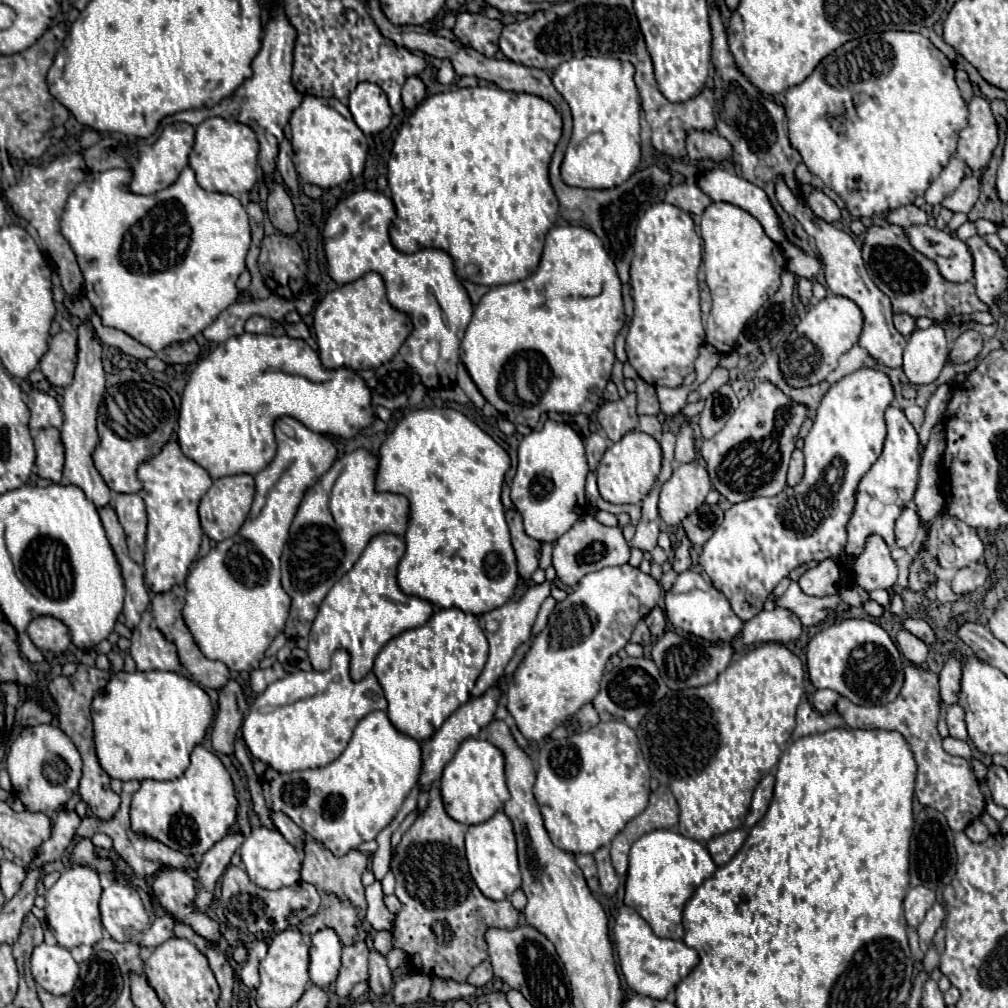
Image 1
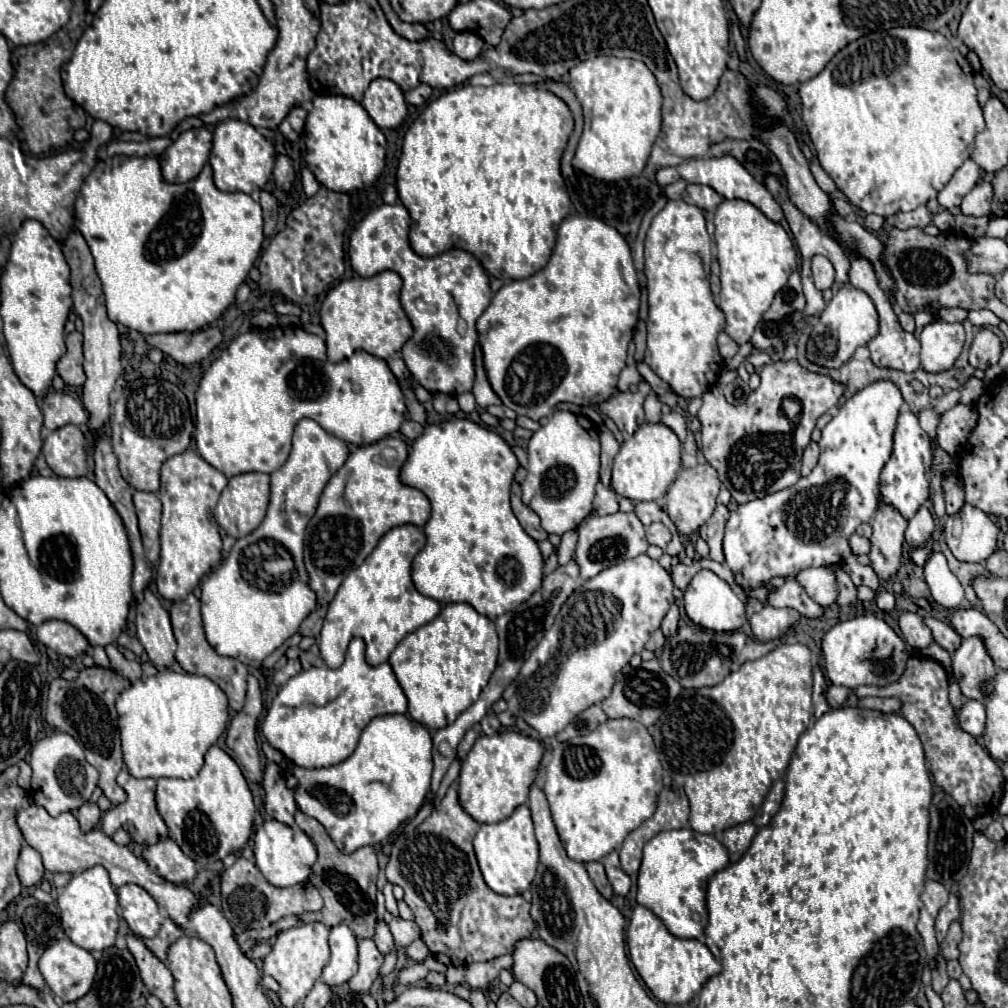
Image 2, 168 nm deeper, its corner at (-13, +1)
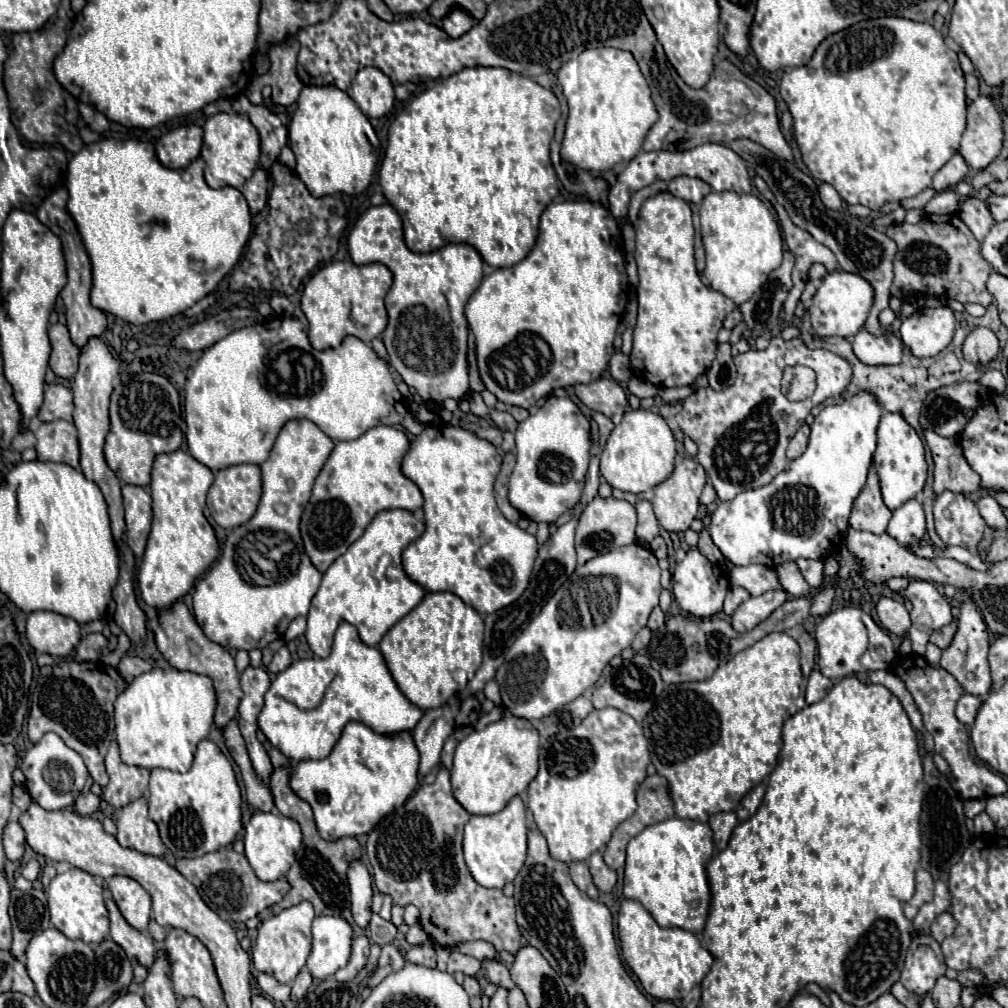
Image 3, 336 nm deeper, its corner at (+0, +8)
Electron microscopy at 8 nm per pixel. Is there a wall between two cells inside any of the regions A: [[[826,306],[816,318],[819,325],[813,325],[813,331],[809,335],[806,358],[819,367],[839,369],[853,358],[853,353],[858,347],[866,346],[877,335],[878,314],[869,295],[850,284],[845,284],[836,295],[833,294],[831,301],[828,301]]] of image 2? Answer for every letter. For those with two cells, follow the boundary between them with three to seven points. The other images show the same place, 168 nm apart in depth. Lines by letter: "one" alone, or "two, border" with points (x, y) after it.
A: one

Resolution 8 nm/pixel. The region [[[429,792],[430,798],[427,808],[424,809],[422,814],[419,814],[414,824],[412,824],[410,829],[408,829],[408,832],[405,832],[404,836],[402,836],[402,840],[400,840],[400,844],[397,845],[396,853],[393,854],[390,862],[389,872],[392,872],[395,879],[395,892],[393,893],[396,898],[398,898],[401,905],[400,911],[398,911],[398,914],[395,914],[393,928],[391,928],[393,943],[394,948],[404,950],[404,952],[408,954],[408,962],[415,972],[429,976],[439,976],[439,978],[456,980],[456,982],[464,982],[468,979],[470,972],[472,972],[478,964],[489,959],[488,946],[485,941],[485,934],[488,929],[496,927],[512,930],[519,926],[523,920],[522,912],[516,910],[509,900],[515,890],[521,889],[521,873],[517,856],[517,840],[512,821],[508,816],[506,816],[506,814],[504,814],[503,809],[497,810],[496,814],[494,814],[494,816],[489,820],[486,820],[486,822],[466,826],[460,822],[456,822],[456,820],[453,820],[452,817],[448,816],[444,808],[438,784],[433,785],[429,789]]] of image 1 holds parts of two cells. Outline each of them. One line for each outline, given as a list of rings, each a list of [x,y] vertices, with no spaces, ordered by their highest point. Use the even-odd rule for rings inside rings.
[[[438,784],[433,785],[429,792],[427,808],[419,814],[408,832],[402,836],[390,862],[389,872],[392,872],[395,879],[393,893],[401,905],[391,928],[393,943],[394,948],[404,950],[408,954],[408,962],[415,972],[464,982],[478,964],[489,959],[485,941],[488,929],[496,927],[512,930],[521,924],[522,912],[516,910],[509,899],[493,901],[480,893],[466,861],[465,834],[468,826],[448,816]]]
[[[503,809],[497,810],[486,822],[468,826],[465,853],[472,879],[485,898],[493,901],[507,900],[515,890],[521,889],[516,835],[512,821],[504,814]]]

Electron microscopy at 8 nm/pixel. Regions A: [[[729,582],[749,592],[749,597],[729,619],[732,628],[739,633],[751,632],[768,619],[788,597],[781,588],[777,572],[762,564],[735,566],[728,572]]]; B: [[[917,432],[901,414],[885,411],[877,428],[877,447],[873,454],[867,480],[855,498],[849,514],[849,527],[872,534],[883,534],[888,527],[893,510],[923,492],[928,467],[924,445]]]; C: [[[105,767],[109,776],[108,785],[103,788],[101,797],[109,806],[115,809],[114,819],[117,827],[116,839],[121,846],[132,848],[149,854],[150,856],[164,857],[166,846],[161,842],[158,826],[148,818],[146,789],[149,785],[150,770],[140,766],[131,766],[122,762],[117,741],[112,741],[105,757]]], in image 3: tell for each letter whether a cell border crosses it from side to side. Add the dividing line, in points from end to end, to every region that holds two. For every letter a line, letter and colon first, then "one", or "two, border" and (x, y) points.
A: two, border (780, 587), (769, 589), (758, 595), (749, 595)
B: two, border (874, 462), (881, 497), (892, 511)
C: two, border (145, 794), (135, 797), (115, 809)

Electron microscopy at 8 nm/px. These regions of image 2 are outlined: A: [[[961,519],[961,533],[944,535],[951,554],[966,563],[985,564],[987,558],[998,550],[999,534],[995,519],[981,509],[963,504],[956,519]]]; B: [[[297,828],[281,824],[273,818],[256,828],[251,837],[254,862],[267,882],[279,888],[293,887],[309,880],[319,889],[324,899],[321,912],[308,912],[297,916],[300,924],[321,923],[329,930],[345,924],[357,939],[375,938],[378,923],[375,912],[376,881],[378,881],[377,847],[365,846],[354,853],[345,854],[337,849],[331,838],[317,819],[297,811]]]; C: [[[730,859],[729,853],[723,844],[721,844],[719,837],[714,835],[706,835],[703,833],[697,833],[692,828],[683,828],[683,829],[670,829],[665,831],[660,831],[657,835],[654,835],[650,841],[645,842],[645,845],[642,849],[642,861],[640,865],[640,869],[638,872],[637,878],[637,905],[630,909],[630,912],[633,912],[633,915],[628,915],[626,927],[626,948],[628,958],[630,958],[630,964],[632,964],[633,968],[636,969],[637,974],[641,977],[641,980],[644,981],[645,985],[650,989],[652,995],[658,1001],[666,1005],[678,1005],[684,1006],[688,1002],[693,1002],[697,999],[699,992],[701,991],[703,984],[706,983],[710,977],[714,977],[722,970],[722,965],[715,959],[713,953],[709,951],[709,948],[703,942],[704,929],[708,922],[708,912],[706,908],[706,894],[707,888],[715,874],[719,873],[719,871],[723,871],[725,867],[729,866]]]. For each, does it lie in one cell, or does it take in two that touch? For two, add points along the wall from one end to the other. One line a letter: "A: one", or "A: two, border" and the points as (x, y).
A: one
B: two, border (296, 828), (299, 828), (311, 841), (317, 854), (310, 868), (308, 879)
C: two, border (637, 904), (643, 904), (649, 908), (664, 926), (676, 936), (702, 939)

